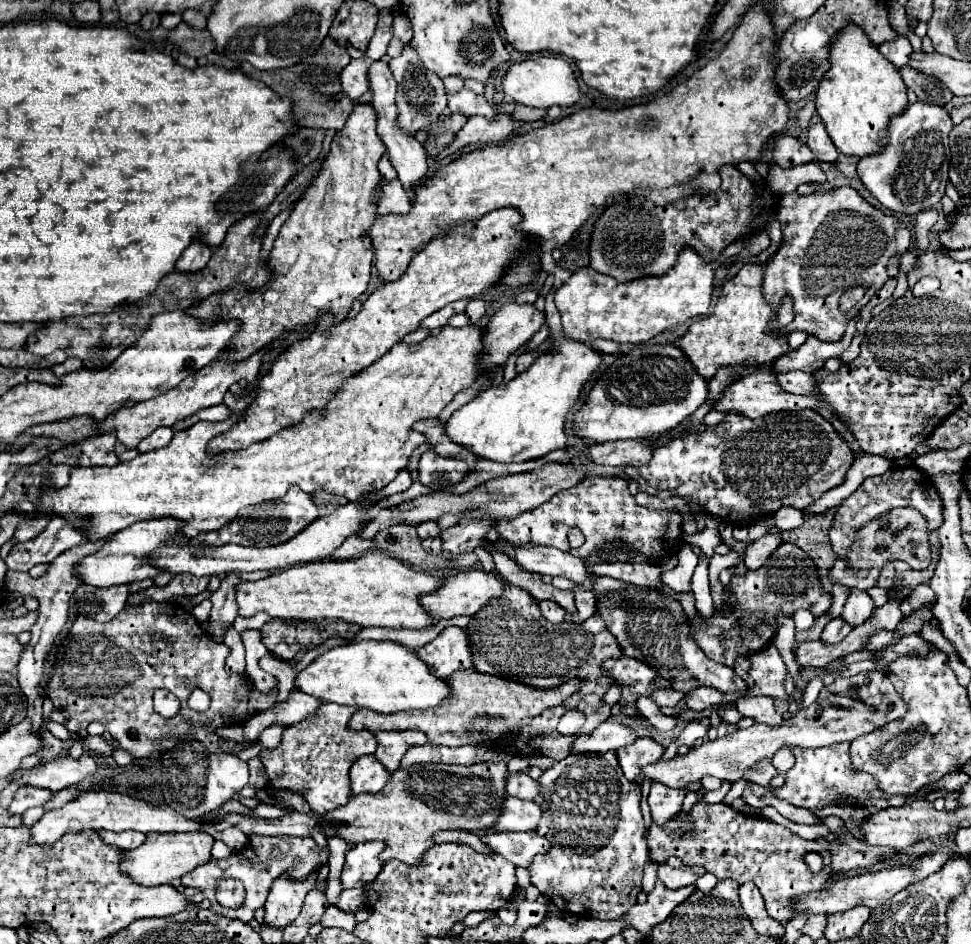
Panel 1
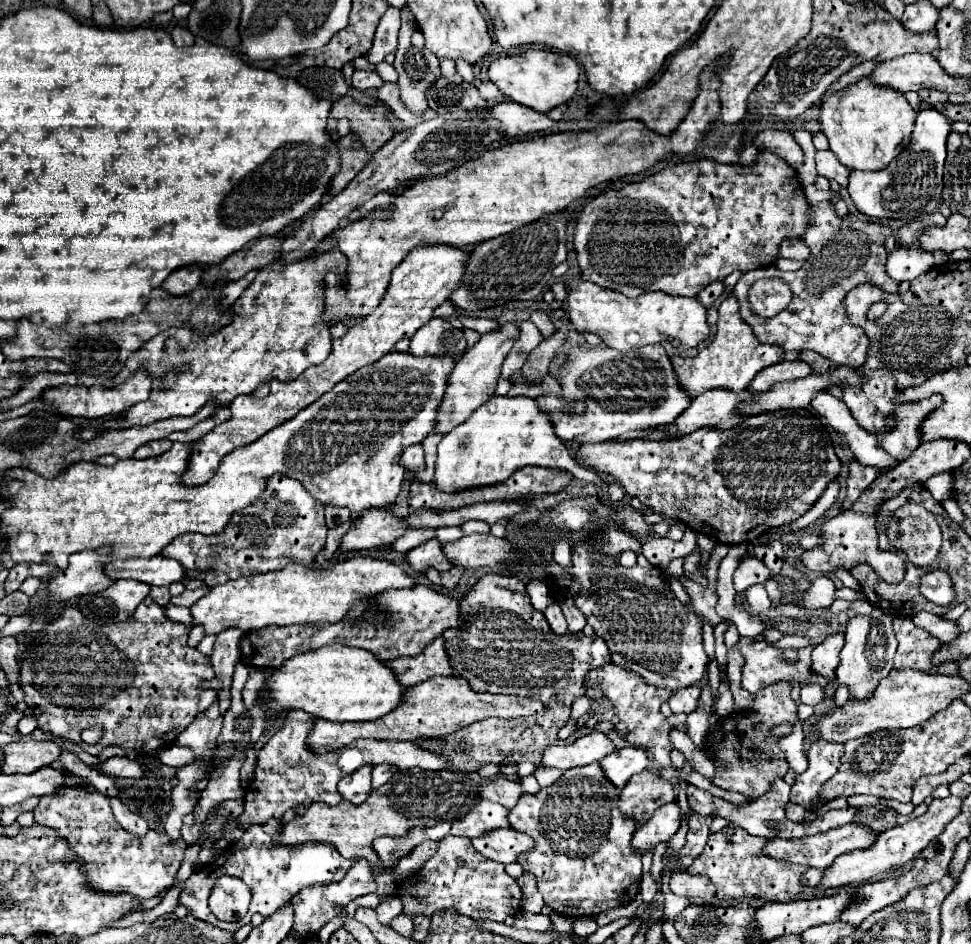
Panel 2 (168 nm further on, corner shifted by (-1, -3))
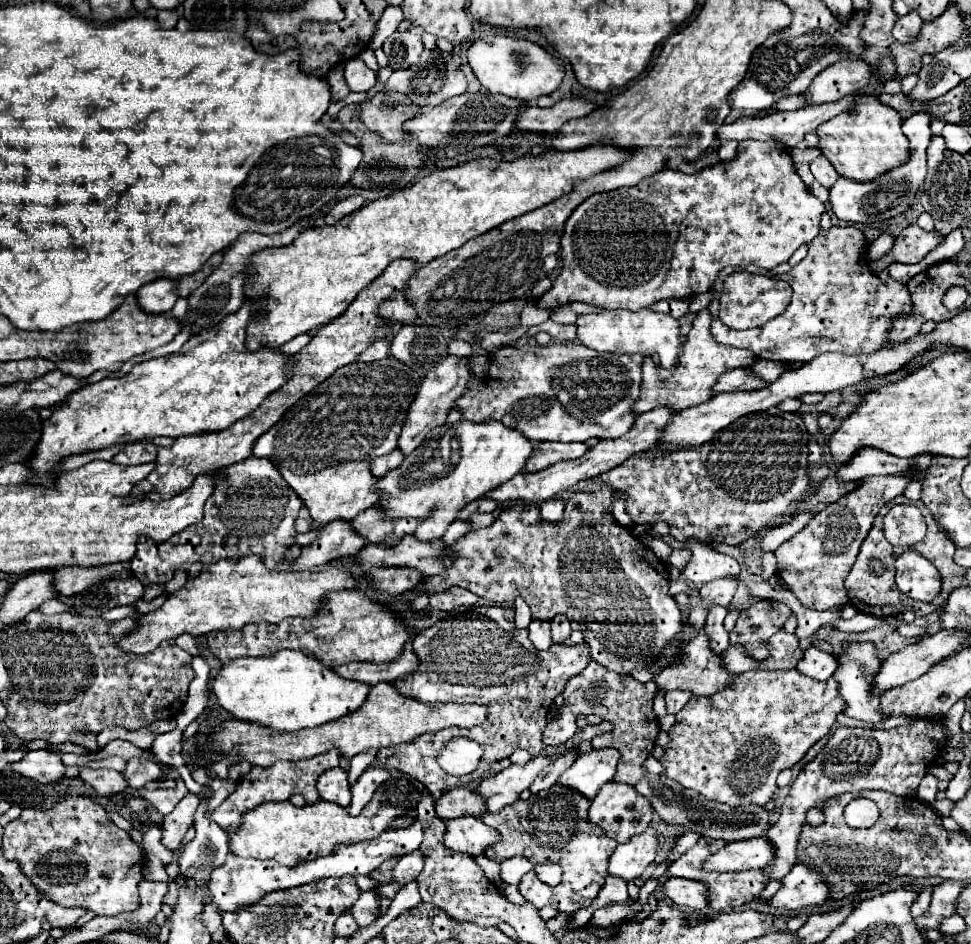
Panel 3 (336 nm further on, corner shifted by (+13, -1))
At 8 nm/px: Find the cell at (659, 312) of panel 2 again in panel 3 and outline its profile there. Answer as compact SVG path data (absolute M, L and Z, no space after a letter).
M642 308L636 312L630 310L604 310L600 314L584 314L578 316L578 340L596 352L612 352L612 354L642 354L642 356L660 356L662 368L672 368L676 364L676 356L680 350L678 330L680 324L670 314L652 312L650 308Z

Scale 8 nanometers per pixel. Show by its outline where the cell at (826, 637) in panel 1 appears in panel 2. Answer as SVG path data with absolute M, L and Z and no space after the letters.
M844 632L826 636L824 642L816 644L812 650L812 670L826 678L834 678L834 670L840 664L840 648L844 646Z

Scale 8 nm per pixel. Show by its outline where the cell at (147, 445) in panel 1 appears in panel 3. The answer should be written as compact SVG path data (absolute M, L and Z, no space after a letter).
M152 442L146 444L130 444L124 446L114 458L112 462L122 464L122 466L138 466L138 464L148 464L156 460L156 446Z

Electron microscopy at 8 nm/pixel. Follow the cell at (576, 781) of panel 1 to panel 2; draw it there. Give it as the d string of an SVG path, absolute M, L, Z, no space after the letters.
M598 762L566 770L560 780L548 788L540 788L538 794L524 794L520 804L510 810L510 824L514 830L524 832L536 840L536 848L520 856L520 864L526 872L536 876L538 892L544 902L562 916L582 918L598 916L616 906L630 904L640 888L642 880L642 854L632 848L632 836L636 832L636 820L618 810L620 788L616 788L604 774Z

